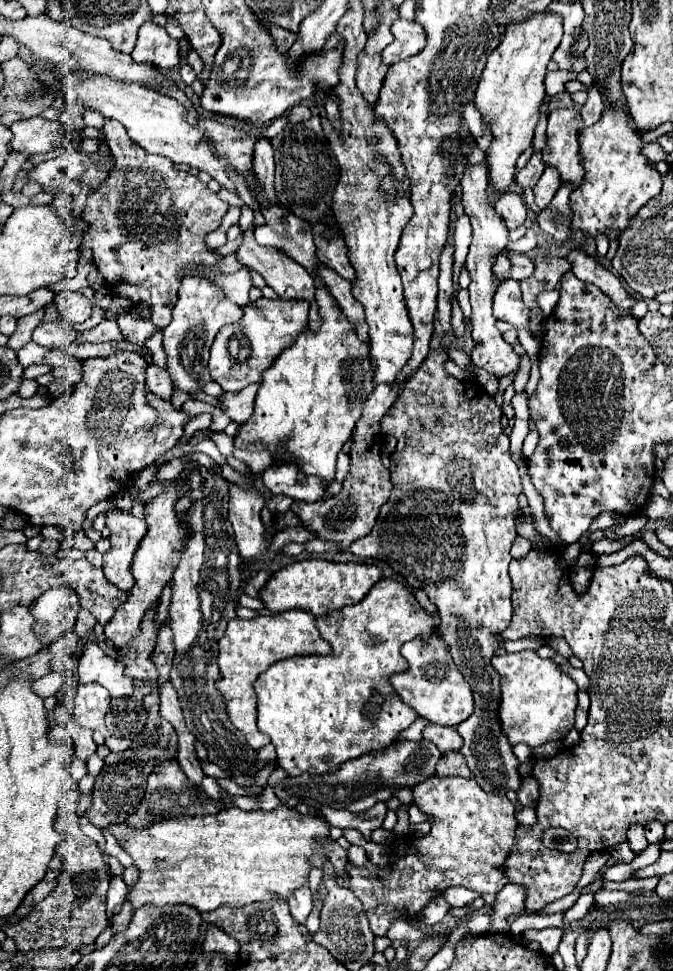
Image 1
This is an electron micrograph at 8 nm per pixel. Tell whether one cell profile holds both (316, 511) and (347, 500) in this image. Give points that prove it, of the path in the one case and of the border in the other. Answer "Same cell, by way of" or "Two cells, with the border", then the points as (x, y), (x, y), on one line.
Same cell, by way of (331, 503)

